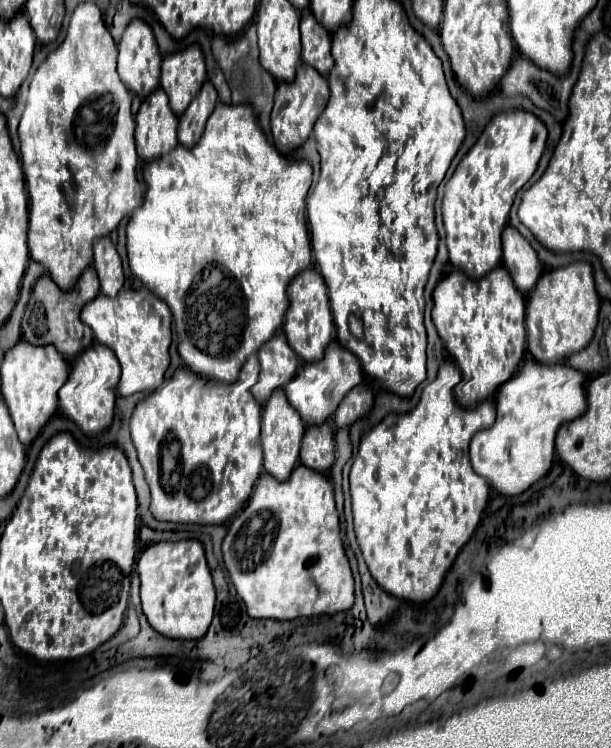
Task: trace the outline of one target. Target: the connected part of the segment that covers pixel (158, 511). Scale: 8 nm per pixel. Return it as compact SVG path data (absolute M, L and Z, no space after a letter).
M179 368L169 380L135 406L131 416L131 436L151 490L151 512L157 520L181 524L223 524L245 506L263 468L259 446L261 406L249 390L255 384L257 374L259 370L249 368L245 372L243 368L243 374L233 384L215 386L191 370Z

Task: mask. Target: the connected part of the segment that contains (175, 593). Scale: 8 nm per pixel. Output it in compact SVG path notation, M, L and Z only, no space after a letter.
M199 540L149 544L139 556L137 574L141 580L143 614L153 630L181 640L197 640L207 632L215 610L215 588L205 548Z

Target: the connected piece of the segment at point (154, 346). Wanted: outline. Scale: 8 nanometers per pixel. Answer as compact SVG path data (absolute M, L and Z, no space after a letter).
M121 290L115 298L99 294L91 304L83 306L81 318L83 324L93 330L95 340L115 352L121 364L121 380L117 390L121 396L149 392L163 382L163 374L169 366L171 310L151 290Z

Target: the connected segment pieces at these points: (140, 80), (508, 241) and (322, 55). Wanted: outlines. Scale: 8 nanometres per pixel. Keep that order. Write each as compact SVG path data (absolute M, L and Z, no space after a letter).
M135 18L119 40L119 76L133 94L145 98L159 86L159 66L161 52L153 30Z
M507 224L503 230L503 266L509 270L515 286L523 294L535 286L539 274L543 272L537 252L511 224Z
M311 10L301 14L301 40L303 40L303 62L329 76L333 68L331 58L331 32L319 24Z

